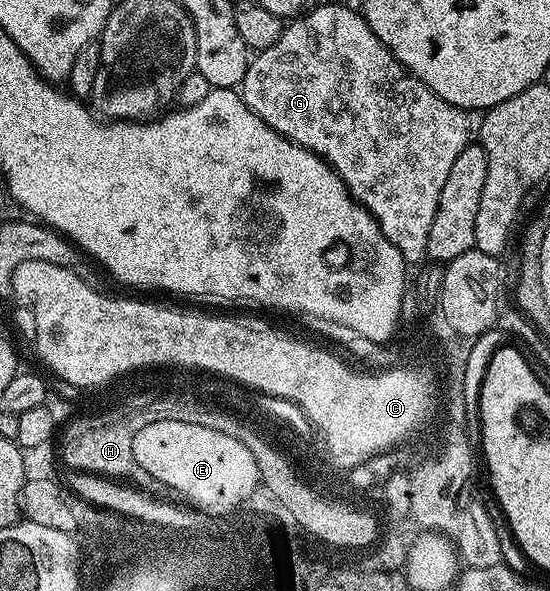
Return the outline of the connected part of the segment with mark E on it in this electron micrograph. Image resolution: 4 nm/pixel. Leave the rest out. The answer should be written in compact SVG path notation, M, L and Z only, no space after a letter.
M180 421L150 423L149 427L141 427L141 431L137 431L137 439L133 439L133 455L152 482L160 481L165 488L180 493L184 502L210 514L215 509L226 509L228 514L234 514L244 504L245 495L252 491L253 472L260 463L257 453L233 436L209 427L197 427L197 423Z

